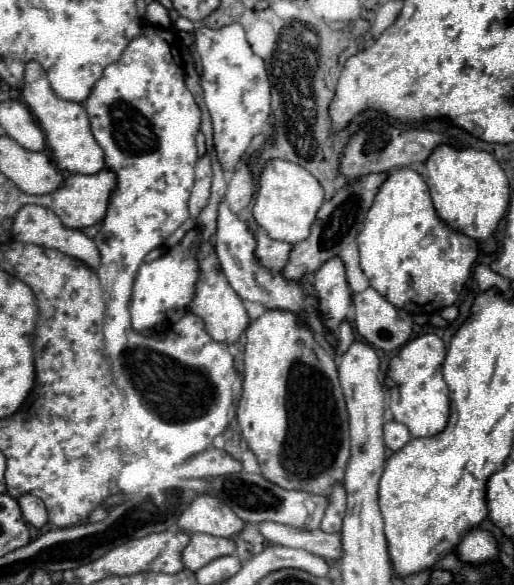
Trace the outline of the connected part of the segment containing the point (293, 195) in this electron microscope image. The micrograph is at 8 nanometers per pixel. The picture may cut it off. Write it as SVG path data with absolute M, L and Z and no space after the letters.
M275 158L265 162L259 174L259 190L253 206L253 218L269 234L269 238L297 244L309 236L309 230L323 200L323 188L317 178L313 178L313 174L309 174L301 166L293 166L293 162Z

